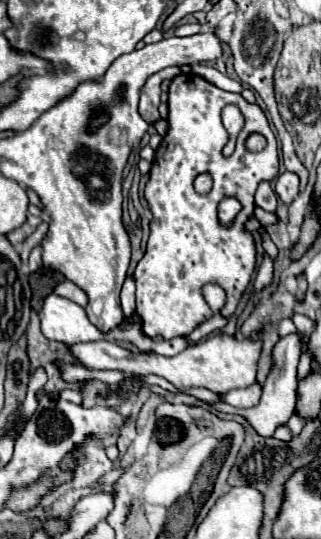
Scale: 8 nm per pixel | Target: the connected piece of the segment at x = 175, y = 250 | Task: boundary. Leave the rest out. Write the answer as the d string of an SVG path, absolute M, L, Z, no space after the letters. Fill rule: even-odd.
M178 74L172 80L170 90L168 90L168 118L166 118L166 122L168 122L168 132L162 138L160 146L156 148L152 170L150 170L150 180L144 190L144 198L150 206L152 220L150 220L148 246L146 246L142 260L138 262L138 266L134 270L134 282L136 282L136 314L142 320L142 332L146 336L160 336L164 340L170 340L176 336L188 336L196 326L200 326L206 318L210 318L214 314L212 308L208 306L208 302L204 300L204 294L202 294L204 284L218 284L226 292L226 304L222 306L220 314L226 318L230 318L234 314L242 294L246 292L246 288L250 284L252 272L256 268L256 242L254 242L252 232L246 230L246 222L250 218L254 218L254 208L256 208L254 192L256 192L258 184L262 180L270 182L278 174L278 148L276 148L276 138L268 126L268 120L258 104L244 100L242 94L226 92L196 74ZM226 104L238 106L244 116L244 128L240 130L240 134L236 138L236 150L230 158L222 156L222 148L228 140L228 132L222 124L220 112ZM250 132L260 132L262 136L266 136L268 144L262 152L252 154L244 148L244 140ZM198 172L212 174L214 186L206 196L196 194L194 186L192 186L192 180ZM226 196L238 198L244 206L242 212L236 216L232 228L222 228L218 224L218 216L216 216L218 204Z

